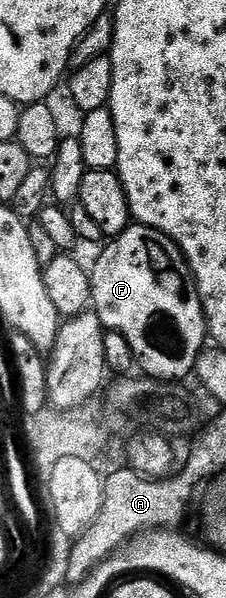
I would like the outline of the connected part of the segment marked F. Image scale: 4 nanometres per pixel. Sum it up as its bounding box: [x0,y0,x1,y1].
[91,224,207,383]

